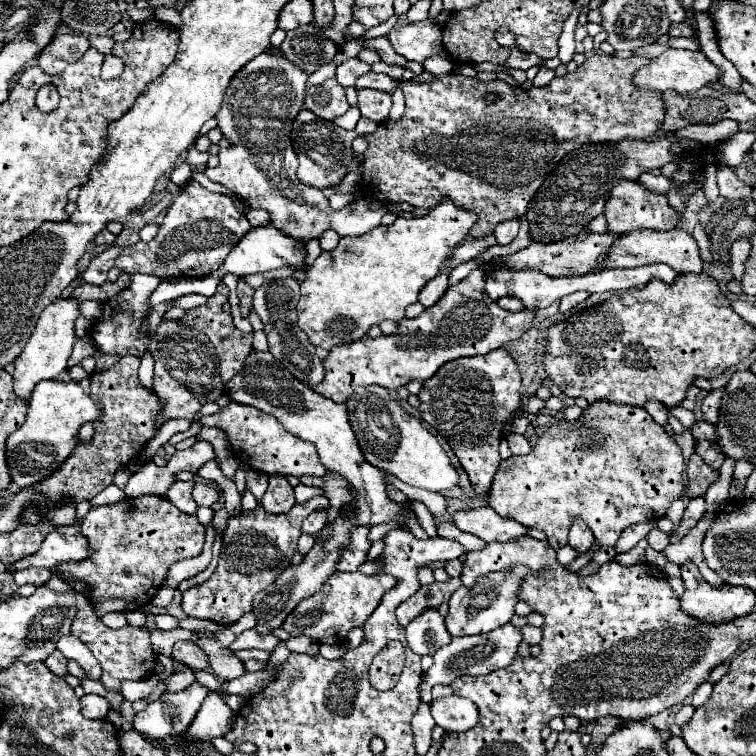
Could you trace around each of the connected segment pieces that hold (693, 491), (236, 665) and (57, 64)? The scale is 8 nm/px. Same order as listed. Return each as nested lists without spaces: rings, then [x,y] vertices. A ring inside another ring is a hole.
[[[691,454],[687,462],[687,478],[689,478],[689,486],[687,486],[689,496],[695,498],[707,492],[707,488],[719,478],[719,472],[707,466],[697,454]]]
[[[195,632],[195,634],[197,634],[197,646],[203,648],[203,652],[209,658],[209,666],[219,678],[233,680],[243,674],[243,662],[227,648],[223,648],[213,632]]]
[[[59,34],[55,36],[55,44],[45,48],[37,60],[37,64],[51,76],[59,74],[67,64],[79,60],[89,50],[89,40],[83,34]]]

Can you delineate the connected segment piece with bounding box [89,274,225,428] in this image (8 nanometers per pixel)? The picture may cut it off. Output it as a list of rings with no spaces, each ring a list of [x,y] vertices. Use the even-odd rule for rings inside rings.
[[[133,274],[129,284],[113,298],[105,300],[101,304],[101,318],[93,322],[91,336],[95,346],[103,354],[115,354],[115,356],[139,356],[143,358],[145,352],[149,352],[155,360],[155,380],[153,388],[157,398],[161,400],[161,412],[155,418],[155,428],[161,428],[171,418],[197,418],[197,412],[207,402],[217,402],[217,398],[223,394],[223,382],[219,376],[219,360],[215,356],[215,348],[211,340],[195,328],[187,328],[185,324],[179,324],[179,320],[161,320],[155,332],[145,326],[145,318],[151,310],[149,296],[159,286],[157,276],[147,274]]]

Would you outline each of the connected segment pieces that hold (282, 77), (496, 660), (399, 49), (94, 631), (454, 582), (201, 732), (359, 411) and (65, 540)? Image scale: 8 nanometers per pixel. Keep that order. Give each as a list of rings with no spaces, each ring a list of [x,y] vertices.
[[[277,54],[257,56],[245,68],[241,68],[241,72],[237,72],[235,80],[231,80],[231,84],[225,92],[223,106],[217,114],[217,122],[223,132],[223,140],[219,142],[219,148],[221,148],[219,166],[206,168],[205,174],[209,176],[209,180],[219,182],[219,184],[227,186],[229,190],[233,190],[249,208],[267,210],[271,214],[271,224],[275,228],[285,230],[299,240],[319,238],[325,230],[335,230],[339,236],[361,236],[363,232],[369,232],[381,224],[381,218],[387,212],[383,202],[365,198],[365,200],[347,204],[341,210],[333,210],[321,190],[303,186],[303,182],[295,174],[299,162],[297,162],[297,154],[291,144],[291,126],[293,126],[293,120],[299,114],[299,110],[303,108],[307,78],[309,76],[301,68],[291,64],[285,56],[277,56]]]
[[[505,624],[501,628],[495,628],[495,630],[491,630],[487,634],[479,634],[479,636],[453,638],[451,644],[439,648],[439,652],[435,654],[435,664],[423,674],[423,682],[419,684],[421,700],[427,704],[431,702],[431,688],[435,684],[451,684],[455,678],[465,676],[465,674],[483,676],[493,670],[507,668],[507,664],[511,664],[513,658],[517,656],[517,648],[519,648],[521,640],[523,640],[521,630],[515,628],[513,624]]]
[[[431,20],[403,24],[387,34],[393,50],[405,60],[423,62],[427,56],[441,54],[441,28]]]
[[[77,592],[75,596],[77,596],[77,618],[71,626],[71,632],[93,652],[93,656],[101,664],[101,668],[103,668],[101,682],[105,684],[105,688],[119,692],[123,680],[145,680],[157,664],[155,652],[149,644],[149,632],[145,628],[133,628],[133,626],[125,626],[121,630],[111,630],[101,622],[101,618],[95,614],[93,606],[89,604],[89,600],[83,594]]]
[[[459,577],[450,578],[447,582],[439,584],[433,582],[429,586],[421,586],[411,598],[407,598],[405,602],[401,602],[397,606],[397,618],[399,624],[407,626],[413,618],[417,618],[419,614],[423,614],[425,610],[431,608],[439,608],[443,602],[447,602],[451,598],[451,594],[462,585]]]
[[[209,692],[189,732],[193,736],[203,736],[203,740],[211,740],[215,736],[225,736],[225,732],[231,730],[231,720],[235,720],[235,712],[223,702],[219,694]]]
[[[357,388],[347,400],[347,414],[365,460],[375,468],[397,476],[405,484],[433,492],[443,492],[457,486],[459,476],[437,438],[425,430],[417,418],[409,416],[387,388]]]
[[[79,524],[55,528],[47,534],[47,538],[41,544],[41,550],[37,556],[31,556],[27,560],[19,560],[15,564],[15,570],[25,568],[57,568],[63,562],[81,562],[87,556],[91,556],[87,538],[81,534]]]

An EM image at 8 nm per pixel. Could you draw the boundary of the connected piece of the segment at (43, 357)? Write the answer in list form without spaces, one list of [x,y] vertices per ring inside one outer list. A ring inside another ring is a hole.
[[[71,298],[57,300],[41,312],[31,338],[27,340],[23,352],[13,362],[13,366],[15,366],[15,372],[13,372],[13,380],[15,380],[13,386],[15,388],[13,388],[13,392],[17,398],[29,400],[33,388],[41,380],[53,380],[67,368],[67,360],[69,360],[73,344],[75,344],[73,322],[77,316],[79,316],[79,302],[75,302]]]

